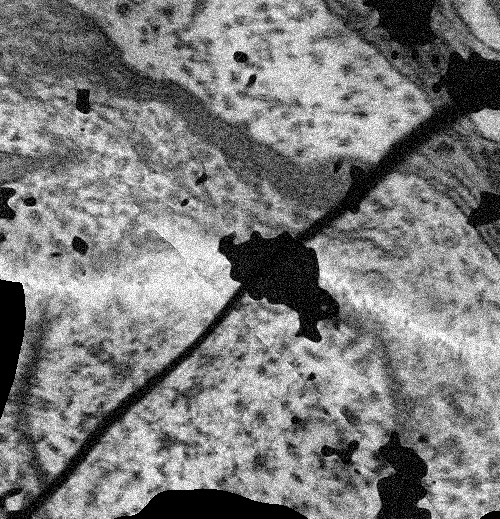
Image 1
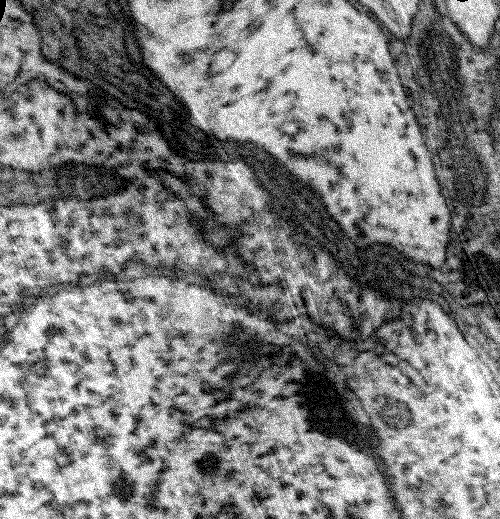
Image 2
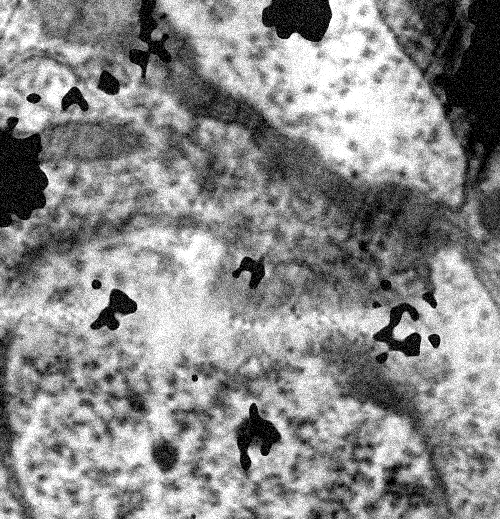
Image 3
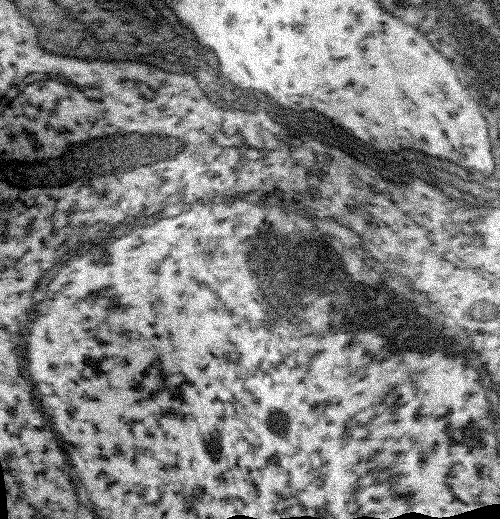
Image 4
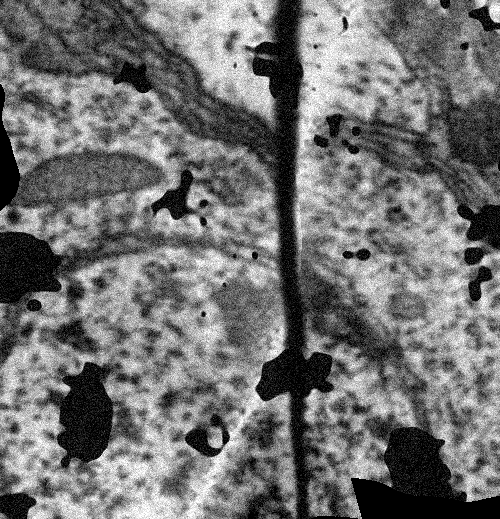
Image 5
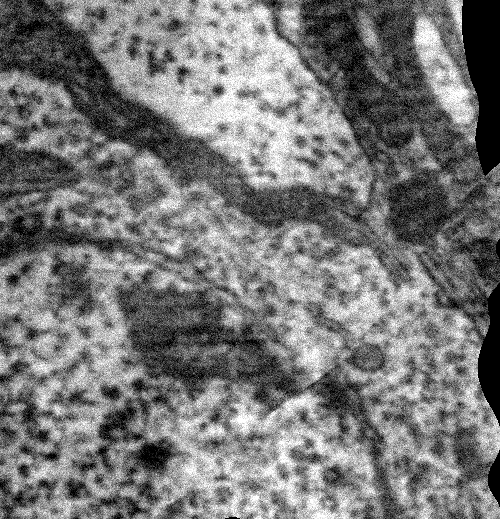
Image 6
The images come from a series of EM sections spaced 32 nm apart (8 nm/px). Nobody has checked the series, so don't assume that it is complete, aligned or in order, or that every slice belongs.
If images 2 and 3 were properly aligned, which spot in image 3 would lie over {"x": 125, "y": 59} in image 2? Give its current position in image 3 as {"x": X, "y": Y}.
{"x": 129, "y": 12}

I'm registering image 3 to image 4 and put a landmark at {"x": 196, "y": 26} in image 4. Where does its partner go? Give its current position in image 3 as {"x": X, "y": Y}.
{"x": 174, "y": 9}

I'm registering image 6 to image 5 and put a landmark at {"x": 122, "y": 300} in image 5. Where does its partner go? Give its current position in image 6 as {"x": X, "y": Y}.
{"x": 34, "y": 299}

